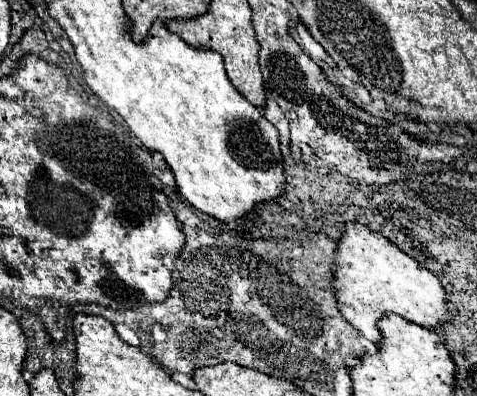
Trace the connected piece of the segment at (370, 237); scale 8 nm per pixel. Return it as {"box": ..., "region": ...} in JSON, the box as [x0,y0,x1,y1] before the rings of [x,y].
{"box":[332,221,448,345],"region":[[[356,221],[344,225],[344,233],[334,253],[332,275],[334,297],[342,317],[346,317],[354,329],[358,329],[376,345],[382,341],[376,323],[384,313],[398,313],[400,317],[406,317],[408,321],[428,329],[434,329],[448,317],[448,307],[444,301],[446,293],[440,279],[416,259],[400,251],[386,237],[372,231],[368,225],[360,225]]]}

